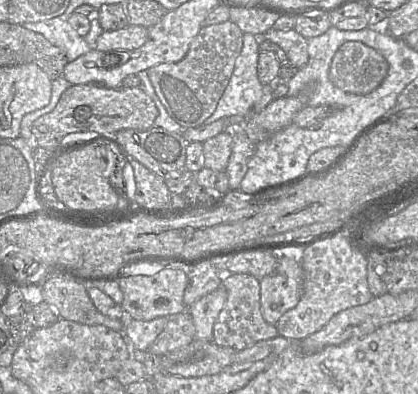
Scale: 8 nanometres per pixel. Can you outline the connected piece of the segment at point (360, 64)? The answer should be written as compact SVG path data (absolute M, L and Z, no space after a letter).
M348 41L334 55L329 77L347 93L366 95L381 85L388 71L389 63L379 52L362 42Z

